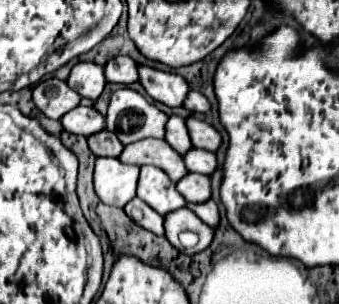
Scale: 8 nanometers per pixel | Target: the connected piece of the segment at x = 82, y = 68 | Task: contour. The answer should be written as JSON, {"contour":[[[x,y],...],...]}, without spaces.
{"contour":[[[76,63],[68,77],[68,85],[82,97],[98,99],[106,85],[104,69],[96,63]]]}

